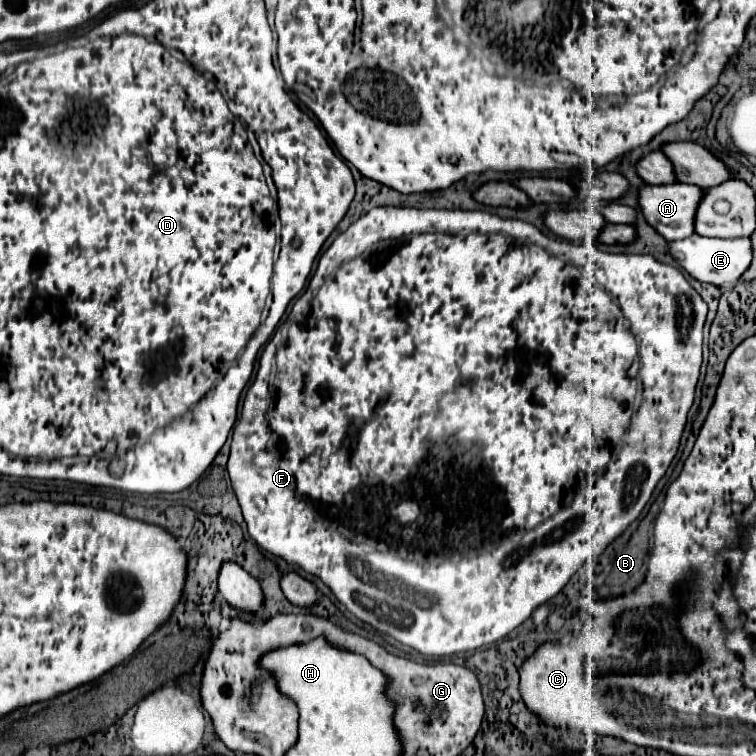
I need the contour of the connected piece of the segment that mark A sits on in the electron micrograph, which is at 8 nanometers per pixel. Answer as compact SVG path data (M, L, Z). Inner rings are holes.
M676 182L674 186L644 186L640 190L640 206L642 214L648 220L648 224L660 232L668 242L684 240L694 234L694 220L696 220L696 210L704 198L704 190L692 184L682 184Z

